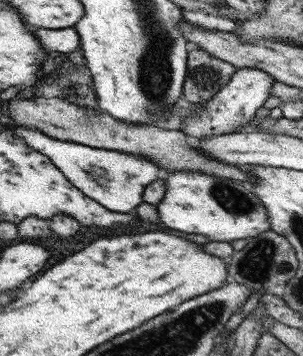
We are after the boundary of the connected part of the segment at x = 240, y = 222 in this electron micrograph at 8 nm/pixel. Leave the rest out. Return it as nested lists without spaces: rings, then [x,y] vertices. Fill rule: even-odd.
[[[175,171],[163,174],[167,191],[156,205],[161,223],[183,233],[203,235],[209,241],[230,243],[237,239],[251,239],[271,230],[269,214],[253,185],[239,179],[225,179],[199,171]]]

